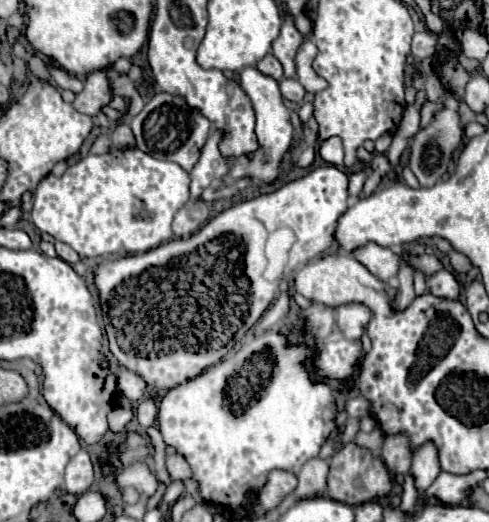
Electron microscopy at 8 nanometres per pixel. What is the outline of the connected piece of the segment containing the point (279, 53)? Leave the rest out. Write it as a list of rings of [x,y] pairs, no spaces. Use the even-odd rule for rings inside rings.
[[[286,16],[286,20],[282,24],[282,30],[280,30],[280,36],[272,44],[272,54],[284,66],[284,78],[296,78],[294,56],[296,56],[302,42],[304,42],[304,36],[296,30],[294,20],[290,16]]]

